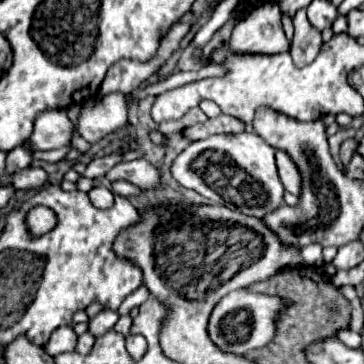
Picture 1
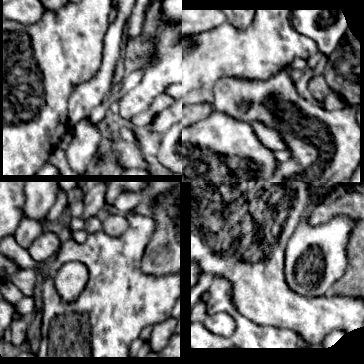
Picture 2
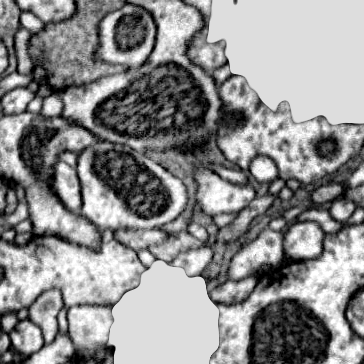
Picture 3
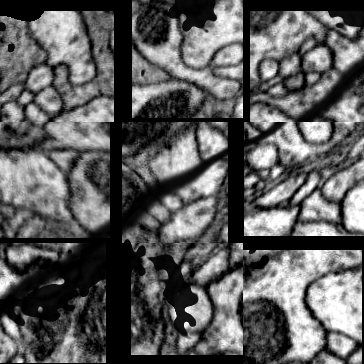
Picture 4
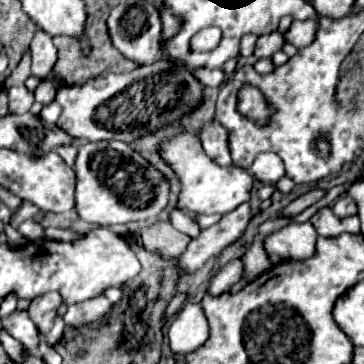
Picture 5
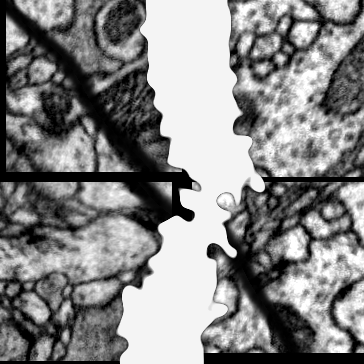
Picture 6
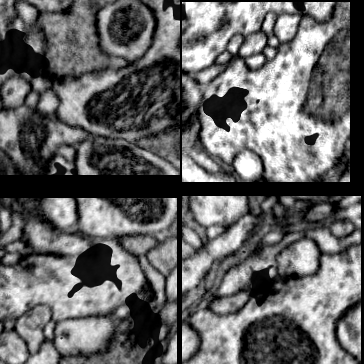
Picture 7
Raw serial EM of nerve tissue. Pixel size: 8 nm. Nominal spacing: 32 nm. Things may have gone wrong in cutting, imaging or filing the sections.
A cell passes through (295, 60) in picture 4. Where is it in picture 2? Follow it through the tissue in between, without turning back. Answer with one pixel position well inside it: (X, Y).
(158, 339)

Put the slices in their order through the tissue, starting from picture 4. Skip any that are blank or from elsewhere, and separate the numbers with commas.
4, 5, 6, 7, 3, 1, 2

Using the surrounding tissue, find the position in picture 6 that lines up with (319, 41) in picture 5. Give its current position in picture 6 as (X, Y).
(319, 42)

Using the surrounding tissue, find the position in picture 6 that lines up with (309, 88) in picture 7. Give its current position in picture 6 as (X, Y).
(327, 90)

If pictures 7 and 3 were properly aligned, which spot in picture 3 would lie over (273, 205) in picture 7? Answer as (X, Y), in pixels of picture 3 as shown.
(277, 190)

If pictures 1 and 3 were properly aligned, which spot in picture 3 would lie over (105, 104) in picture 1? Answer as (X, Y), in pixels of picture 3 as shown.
(254, 267)

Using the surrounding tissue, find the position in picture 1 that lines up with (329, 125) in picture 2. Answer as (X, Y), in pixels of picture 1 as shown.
(342, 191)

